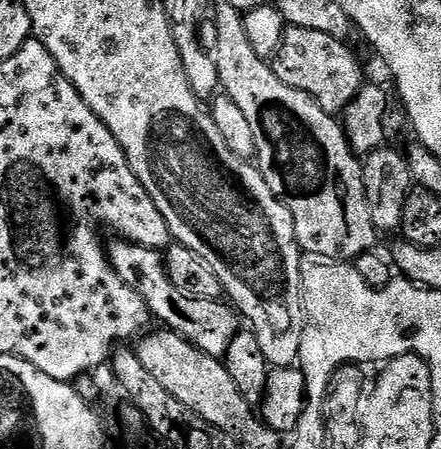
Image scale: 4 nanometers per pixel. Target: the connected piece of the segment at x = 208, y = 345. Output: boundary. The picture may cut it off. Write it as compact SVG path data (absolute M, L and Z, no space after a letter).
M120 236L114 238L114 242L107 246L109 264L119 280L145 301L150 315L156 321L158 318L164 329L174 330L180 338L186 338L192 346L207 352L207 356L224 359L228 345L239 331L239 318L234 307L221 300L191 300L191 296L183 296L183 292L171 284L164 259L154 247L140 246Z

